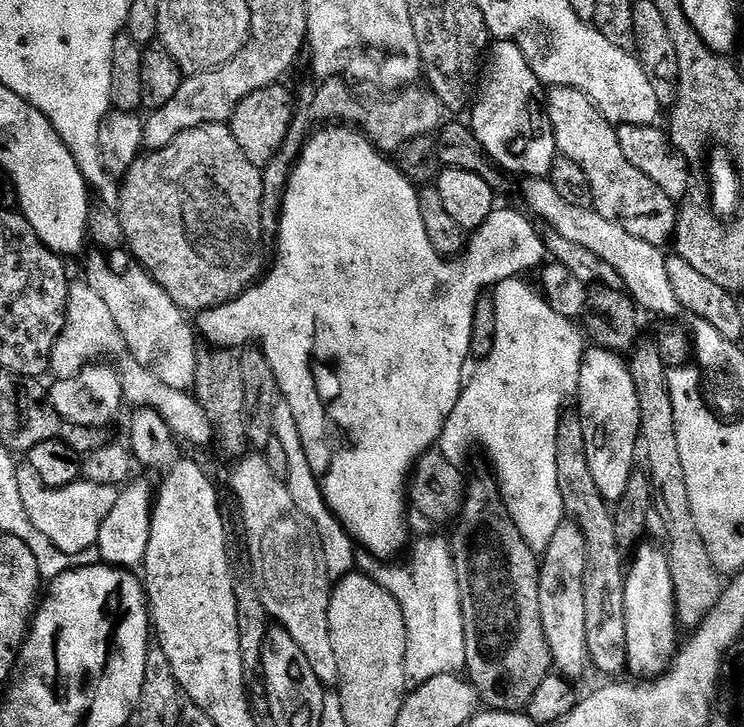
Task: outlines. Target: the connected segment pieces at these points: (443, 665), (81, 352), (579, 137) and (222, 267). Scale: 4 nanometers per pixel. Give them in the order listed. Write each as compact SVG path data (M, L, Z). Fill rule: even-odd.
M440 542L432 546L422 544L411 558L408 566L402 569L398 566L394 568L382 566L375 571L373 570L371 577L372 581L381 590L384 590L385 597L394 599L394 602L398 604L400 612L402 612L403 626L407 639L404 641L403 655L400 660L403 683L397 686L395 695L400 698L405 697L433 677L459 671L465 662L466 632L463 628L463 616L461 612L462 591L456 580L451 547Z
M73 283L68 291L68 306L65 326L55 338L49 354L49 373L55 379L68 379L74 376L84 363L94 362L98 356L115 350L122 344L122 336L112 318L110 308L94 290L83 283Z
M563 86L553 87L549 92L548 104L546 112L548 114L548 122L552 128L554 138L552 137L555 149L562 155L567 157L566 160L579 167L581 175L585 179L586 188L590 190L591 207L600 218L604 218L608 222L614 222L624 232L630 234L631 237L638 238L640 241L650 242L651 245L661 247L664 240L664 220L673 221L676 216L675 203L672 204L668 192L661 189L658 185L644 175L640 170L634 168L632 164L627 162L623 157L617 144L619 143L619 133L617 129L609 124L582 92L566 88Z
M227 123L222 124L205 124L203 128L191 128L185 132L180 132L167 141L165 148L160 148L157 152L152 152L149 156L146 154L137 158L127 175L122 180L122 187L119 189L120 203L118 213L122 236L128 239L127 247L130 249L132 256L137 264L145 269L160 284L162 290L166 292L173 302L180 309L187 310L189 313L199 312L204 314L208 309L213 309L221 304L227 304L230 300L236 299L241 293L247 291L257 281L261 275L264 265L260 256L260 244L262 234L256 222L260 214L260 206L256 199L248 200L248 194L256 191L258 185L262 182L260 174L261 169L245 158L242 148L238 145L237 139L234 138L231 127Z

